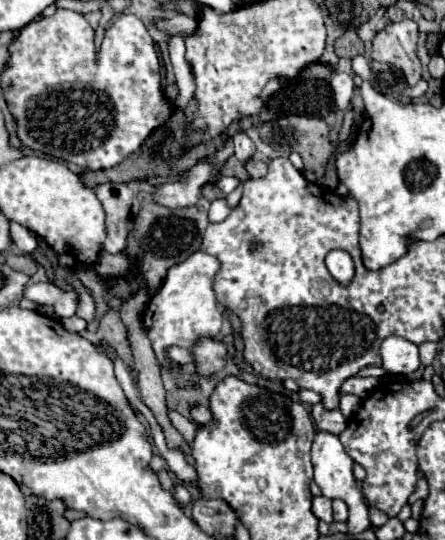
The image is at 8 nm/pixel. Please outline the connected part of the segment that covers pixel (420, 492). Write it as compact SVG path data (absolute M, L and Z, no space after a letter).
M420 472L420 482L418 482L418 486L416 486L414 494L410 496L410 504L412 504L412 502L416 502L416 500L424 500L426 496L428 496L428 482L426 482L424 472Z

